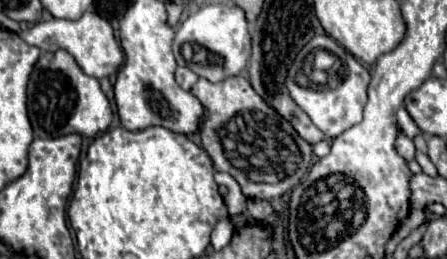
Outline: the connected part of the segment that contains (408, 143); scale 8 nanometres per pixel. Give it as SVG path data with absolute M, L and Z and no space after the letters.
M399 134L397 136L397 142L395 142L395 150L409 162L409 160L415 160L415 146L413 146L413 140Z

